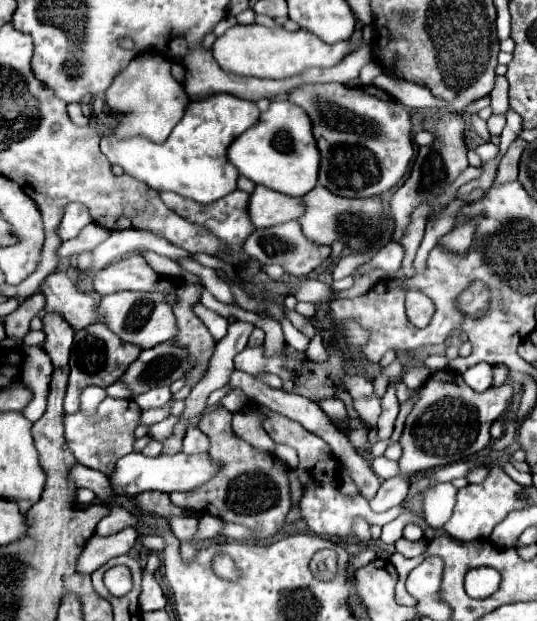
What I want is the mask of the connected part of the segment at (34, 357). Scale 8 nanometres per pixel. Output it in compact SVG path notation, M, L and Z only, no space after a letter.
M40 346L22 348L22 352L26 356L26 368L22 370L20 380L32 392L32 400L22 410L22 414L30 422L36 422L46 412L46 400L48 400L48 386L50 386L50 376L52 376L52 364L50 364L50 358L46 356L46 352L40 350Z

